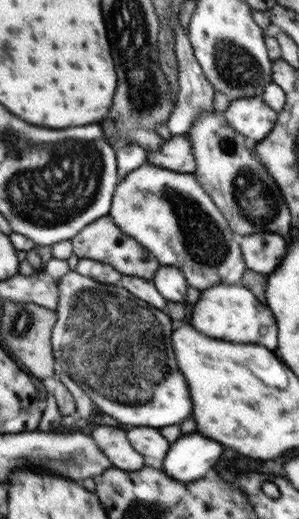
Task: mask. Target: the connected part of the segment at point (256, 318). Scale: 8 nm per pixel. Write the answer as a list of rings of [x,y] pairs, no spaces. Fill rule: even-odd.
[[[241,284],[216,285],[201,291],[200,300],[194,306],[192,326],[198,332],[218,340],[262,345],[277,353],[278,327],[273,312]]]

